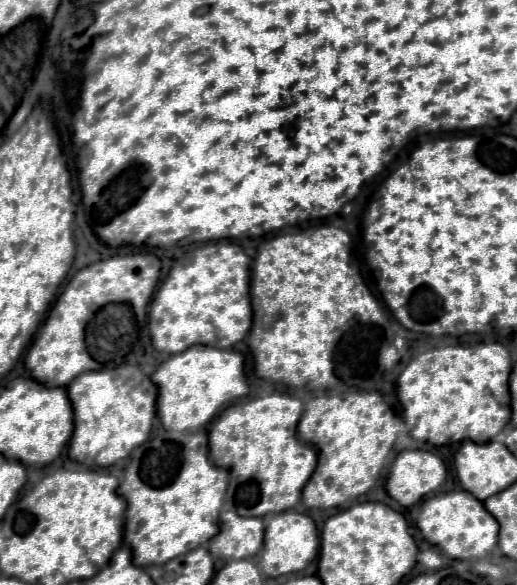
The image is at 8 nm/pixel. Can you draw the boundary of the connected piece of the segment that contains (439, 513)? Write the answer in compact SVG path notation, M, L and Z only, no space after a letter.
M445 492L427 498L421 504L421 512L417 516L417 528L421 530L423 538L437 546L445 556L455 560L469 560L469 558L485 558L497 544L499 524L497 520L485 510L483 502L473 498L469 492Z

